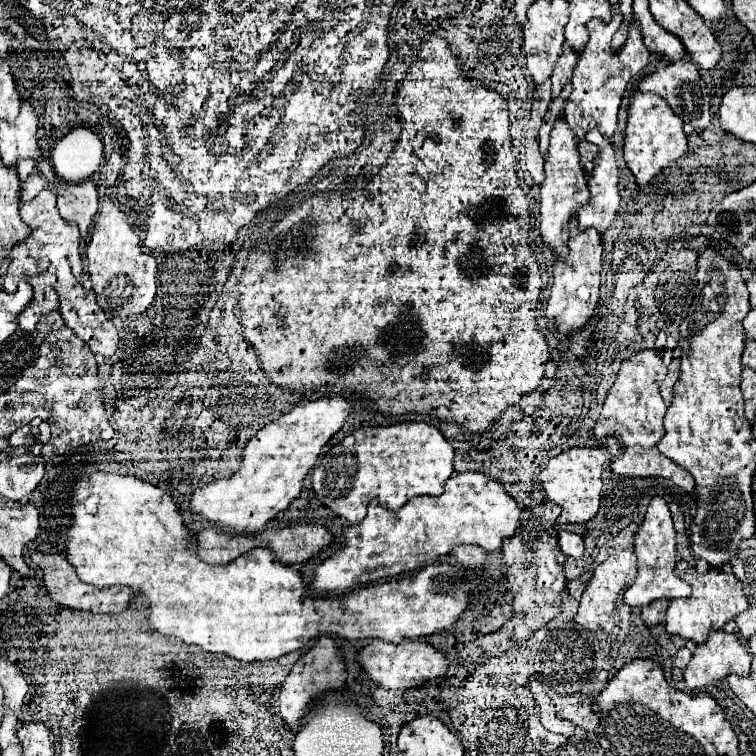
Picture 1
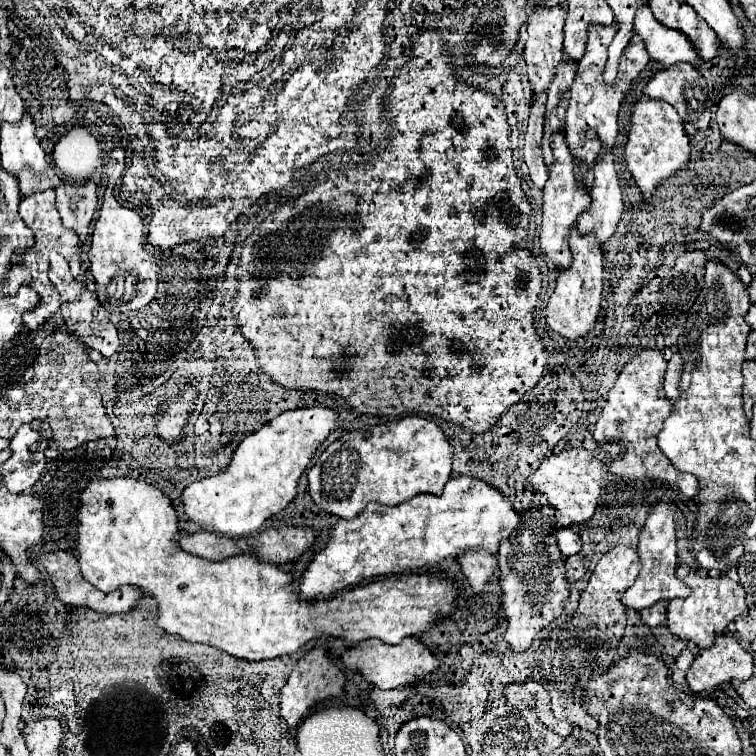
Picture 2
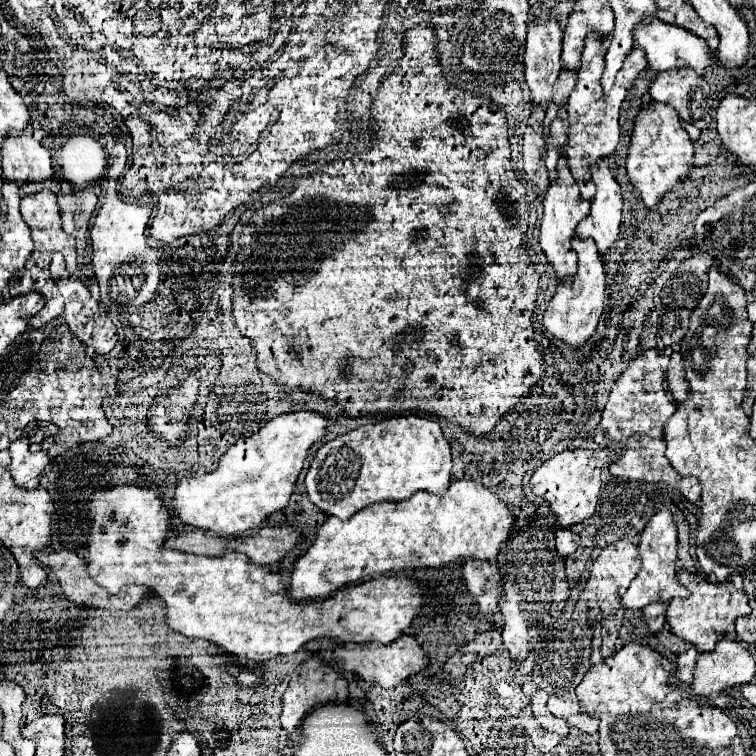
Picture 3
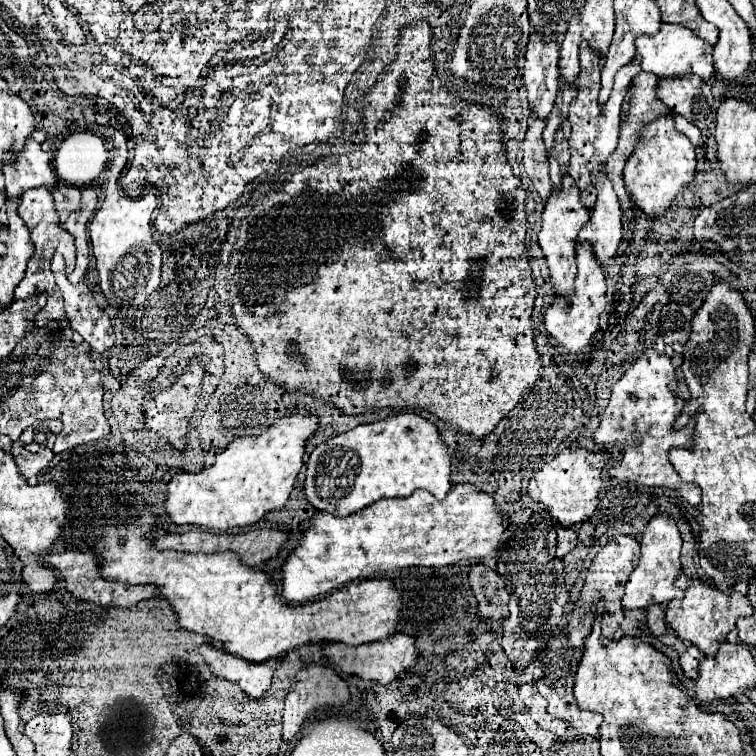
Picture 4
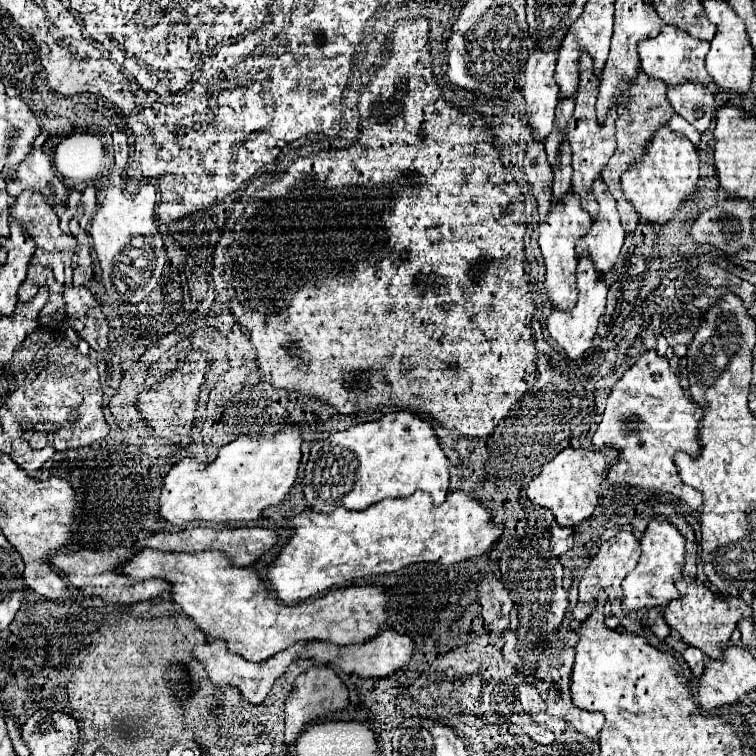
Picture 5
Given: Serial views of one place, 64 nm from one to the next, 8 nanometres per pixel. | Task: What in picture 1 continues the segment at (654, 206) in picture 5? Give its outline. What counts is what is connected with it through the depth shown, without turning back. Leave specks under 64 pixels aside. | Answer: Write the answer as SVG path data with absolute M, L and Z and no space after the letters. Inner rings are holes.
M634 92L628 104L628 124L624 130L624 160L632 170L638 186L646 186L662 168L676 162L688 152L686 134L682 130L682 120L676 118L672 108L664 98L648 92ZM646 154L646 166L644 166Z

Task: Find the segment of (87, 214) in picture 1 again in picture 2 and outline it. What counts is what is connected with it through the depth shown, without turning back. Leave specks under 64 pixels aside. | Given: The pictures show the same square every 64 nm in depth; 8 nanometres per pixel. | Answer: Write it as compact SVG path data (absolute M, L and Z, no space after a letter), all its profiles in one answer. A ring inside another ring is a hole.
M90 180L84 184L66 182L54 190L56 190L56 206L62 216L64 226L80 234L80 240L82 240L80 245L82 245L88 238L88 228L98 208L96 184Z

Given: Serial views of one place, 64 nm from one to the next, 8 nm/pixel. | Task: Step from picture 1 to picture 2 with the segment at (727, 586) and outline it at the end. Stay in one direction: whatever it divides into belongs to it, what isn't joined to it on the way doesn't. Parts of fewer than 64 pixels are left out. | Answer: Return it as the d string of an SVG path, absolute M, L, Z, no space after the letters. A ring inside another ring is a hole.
M718 576L714 580L700 578L700 586L692 588L688 598L674 598L668 602L668 630L682 640L692 640L696 646L708 648L716 636L720 636L724 628L742 614L748 614L748 606L746 592L738 580L728 576Z

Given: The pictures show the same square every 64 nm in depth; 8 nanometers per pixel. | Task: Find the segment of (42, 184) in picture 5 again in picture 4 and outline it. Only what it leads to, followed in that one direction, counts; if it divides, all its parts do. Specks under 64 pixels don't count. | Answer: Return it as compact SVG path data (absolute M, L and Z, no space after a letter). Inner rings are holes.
M32 138L16 156L4 156L4 176L8 196L20 196L28 188L56 188L56 172L50 156Z

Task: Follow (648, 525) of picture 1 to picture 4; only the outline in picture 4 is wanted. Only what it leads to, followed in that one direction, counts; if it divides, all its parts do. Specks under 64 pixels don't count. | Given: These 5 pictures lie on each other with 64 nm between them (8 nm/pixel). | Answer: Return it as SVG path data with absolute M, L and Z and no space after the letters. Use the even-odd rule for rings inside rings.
M668 514L654 516L642 534L640 548L642 548L642 556L626 584L626 594L622 598L622 606L636 610L636 608L648 608L652 604L668 604L670 600L684 596L684 592L674 586L674 580L680 576L680 568L682 568L682 564L680 564L682 538L680 538L674 518Z

